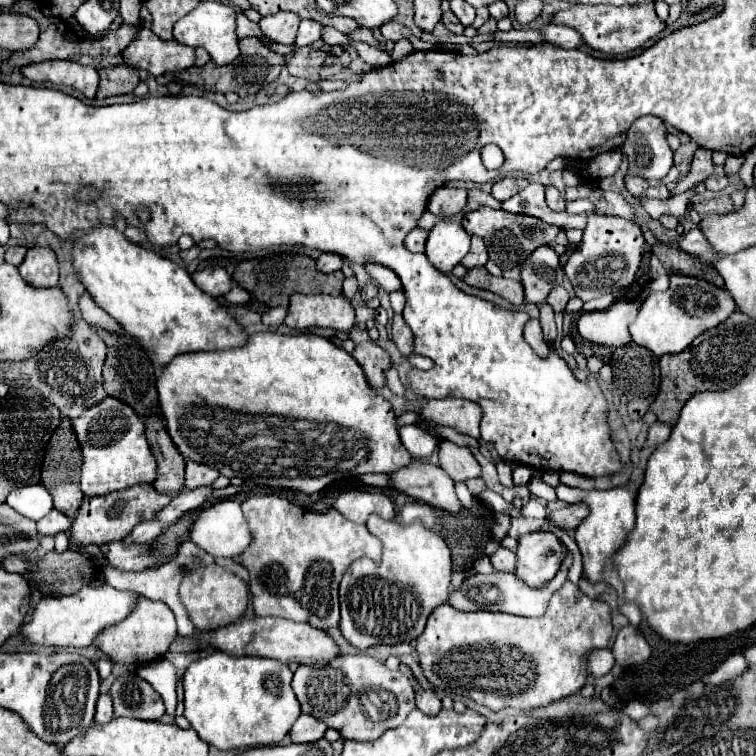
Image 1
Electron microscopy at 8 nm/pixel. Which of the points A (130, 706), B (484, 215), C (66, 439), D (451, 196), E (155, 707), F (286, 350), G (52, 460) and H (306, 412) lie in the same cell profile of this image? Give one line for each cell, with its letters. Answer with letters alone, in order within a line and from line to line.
A E
B
C G
D
F H

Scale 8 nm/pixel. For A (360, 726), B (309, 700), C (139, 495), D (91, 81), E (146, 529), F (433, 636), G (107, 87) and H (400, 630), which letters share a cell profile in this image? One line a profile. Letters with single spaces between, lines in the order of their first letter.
A B
C
D
E
F
G
H

